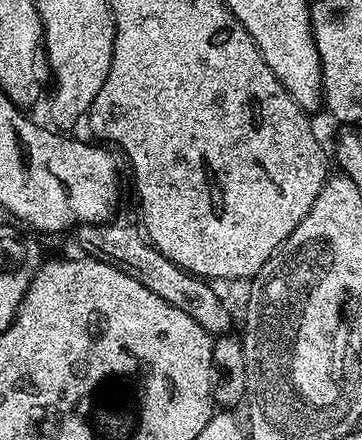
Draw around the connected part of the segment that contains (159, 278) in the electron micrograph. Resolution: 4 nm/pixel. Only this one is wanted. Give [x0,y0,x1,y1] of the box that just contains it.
[75,223,232,334]

